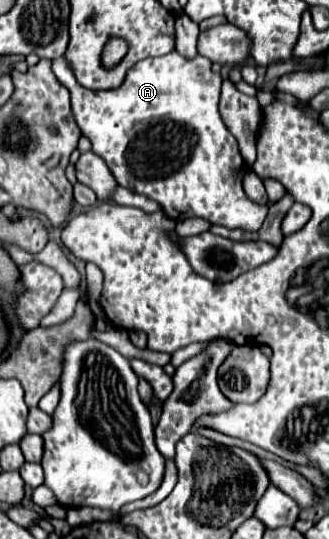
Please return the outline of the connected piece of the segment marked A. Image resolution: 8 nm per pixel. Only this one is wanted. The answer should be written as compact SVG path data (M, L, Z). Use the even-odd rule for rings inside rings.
M162 56L142 60L128 70L126 82L114 90L90 90L80 86L64 58L56 58L52 62L52 70L70 90L72 114L80 132L92 142L92 152L106 160L120 186L156 200L176 222L200 216L226 228L258 230L262 226L268 206L256 204L244 194L242 180L246 174L246 162L240 160L238 142L218 114L222 76L206 66L206 58L196 56L194 60L186 60L184 56Z

